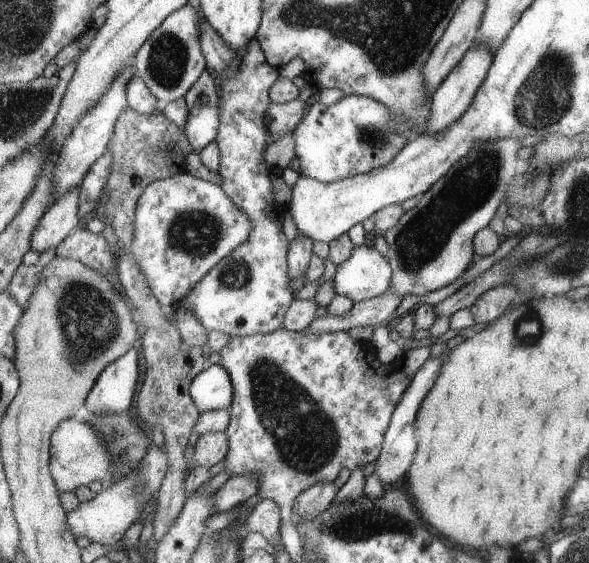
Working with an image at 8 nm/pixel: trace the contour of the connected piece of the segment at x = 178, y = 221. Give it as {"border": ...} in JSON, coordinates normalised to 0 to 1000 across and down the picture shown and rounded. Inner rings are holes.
{"border":[[[316,304],[255,327],[236,352],[222,449],[251,492],[256,513],[273,542],[299,545],[379,458],[424,426],[431,403],[426,384],[387,348],[377,330]]]}

